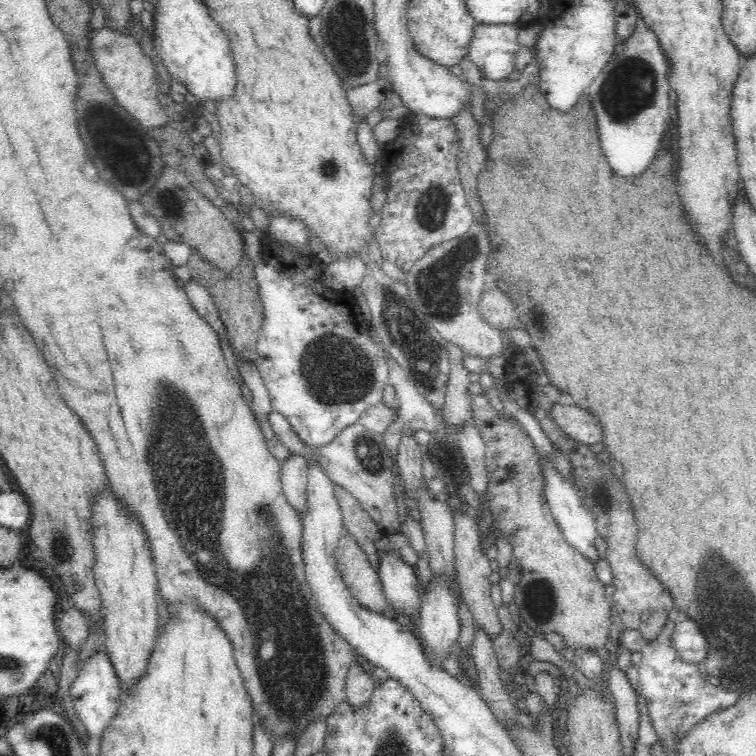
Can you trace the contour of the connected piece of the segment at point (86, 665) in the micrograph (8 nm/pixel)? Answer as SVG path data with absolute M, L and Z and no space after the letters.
M103 646L103 650L101 647L100 651L92 654L83 662L70 687L70 696L73 698L76 714L80 717L85 728L85 736L101 738L120 706L122 694L124 694L123 685L116 675L116 669L114 669L110 657L106 655L106 648Z

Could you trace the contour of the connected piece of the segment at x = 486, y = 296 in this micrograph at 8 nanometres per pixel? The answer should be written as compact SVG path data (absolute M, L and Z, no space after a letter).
M498 287L482 291L478 308L484 321L502 332L516 325L511 319L515 306L510 297Z

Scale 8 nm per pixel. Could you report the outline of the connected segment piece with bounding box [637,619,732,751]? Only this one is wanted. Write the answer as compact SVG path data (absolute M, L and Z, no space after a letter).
M668 619L662 627L660 636L649 643L640 650L640 660L638 664L639 687L641 695L645 700L647 709L649 710L649 719L653 724L654 730L658 737L658 744L666 748L665 750L676 750L680 738L684 738L694 724L698 724L707 718L708 714L713 714L714 710L718 710L731 703L732 697L726 692L720 690L718 687L706 682L700 676L700 668L697 663L688 663L680 657L676 649L671 644L671 636L674 630L675 623Z

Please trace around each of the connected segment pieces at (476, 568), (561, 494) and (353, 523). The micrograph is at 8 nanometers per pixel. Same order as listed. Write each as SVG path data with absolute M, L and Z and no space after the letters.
M453 511L454 515L454 552L455 552L455 570L457 582L459 583L459 596L468 610L473 614L477 626L485 630L490 639L498 636L503 631L500 619L498 619L497 610L490 597L490 582L488 576L492 573L490 560L484 555L480 541L480 524L470 512L464 513Z
M540 455L538 456L538 459L540 459L540 463L542 463L547 503L550 510L553 512L553 517L556 519L558 526L563 532L564 538L592 562L601 560L602 558L600 558L600 554L594 545L597 529L595 528L593 516L584 508L584 506L582 506L577 491L574 491L570 481L566 480L555 469L555 465Z
M333 483L333 485L334 497L336 497L342 513L345 531L359 542L360 548L366 553L371 566L377 569L380 559L378 559L375 541L381 538L381 528L364 510L359 500L356 500L338 484Z

